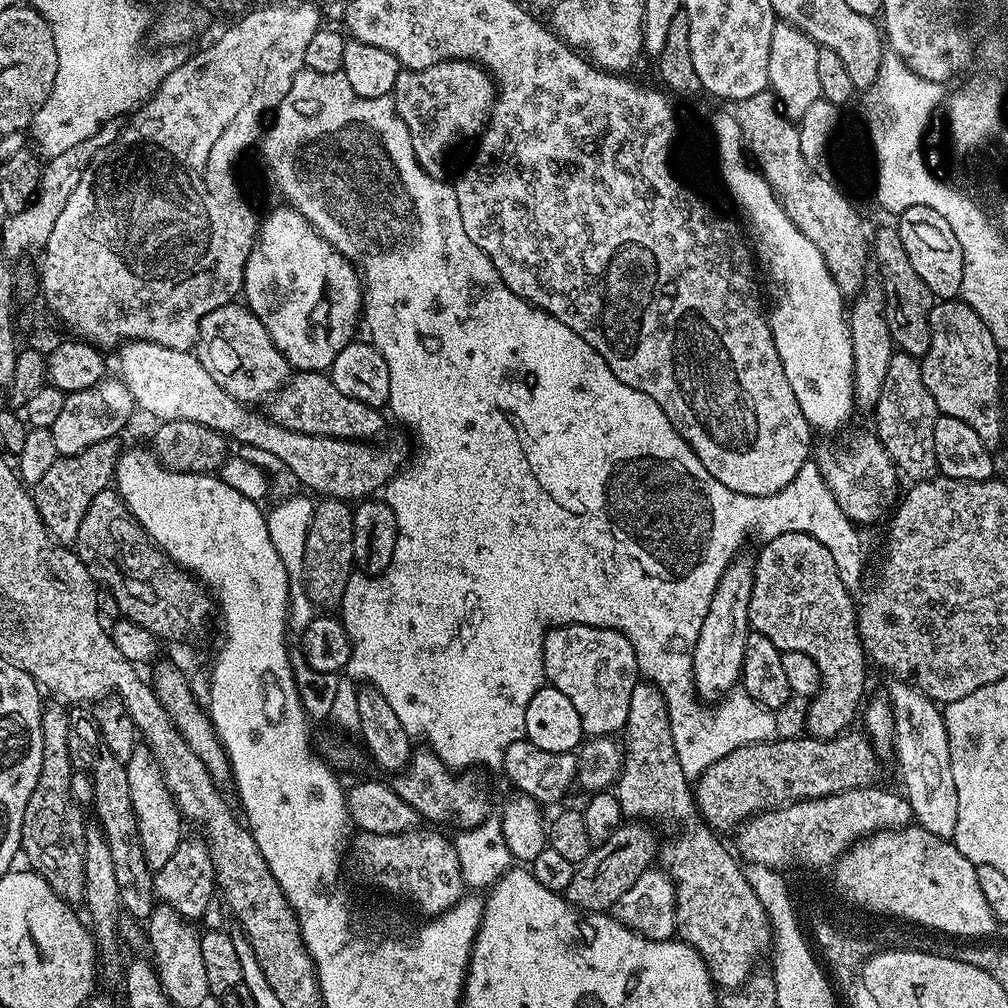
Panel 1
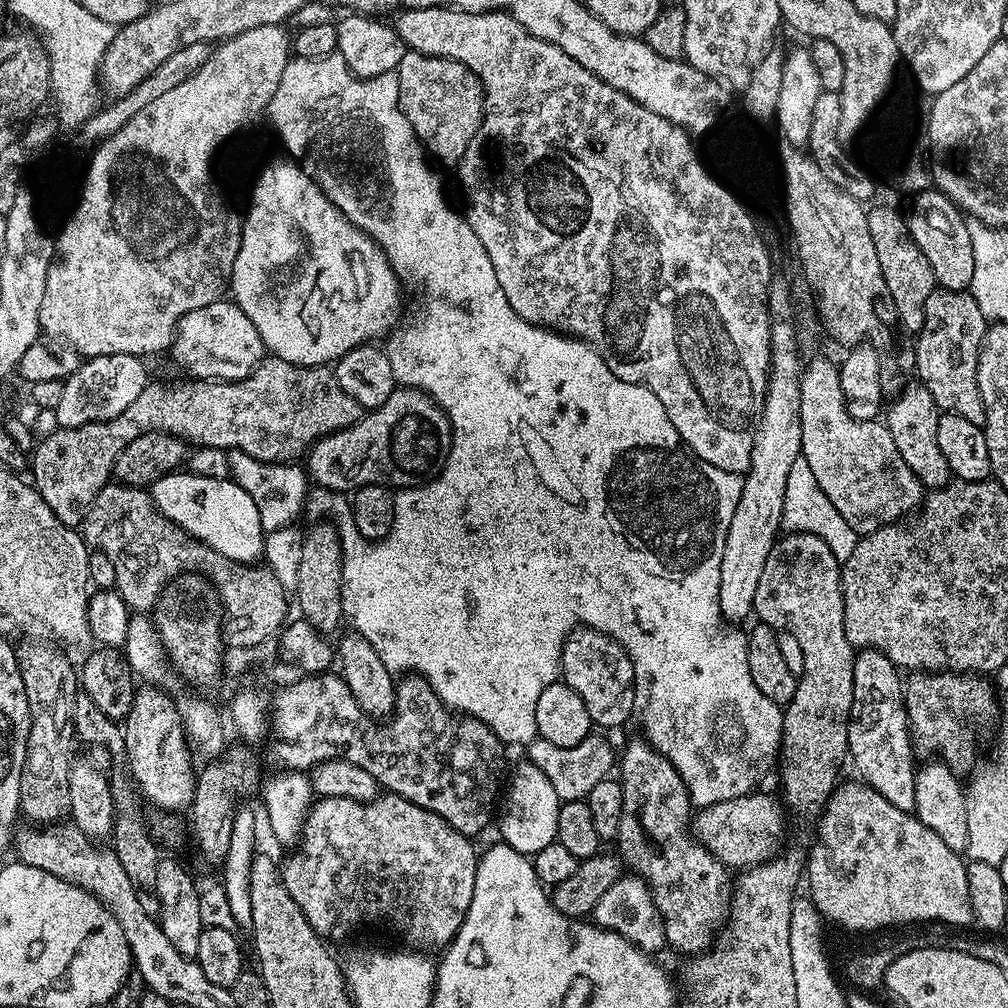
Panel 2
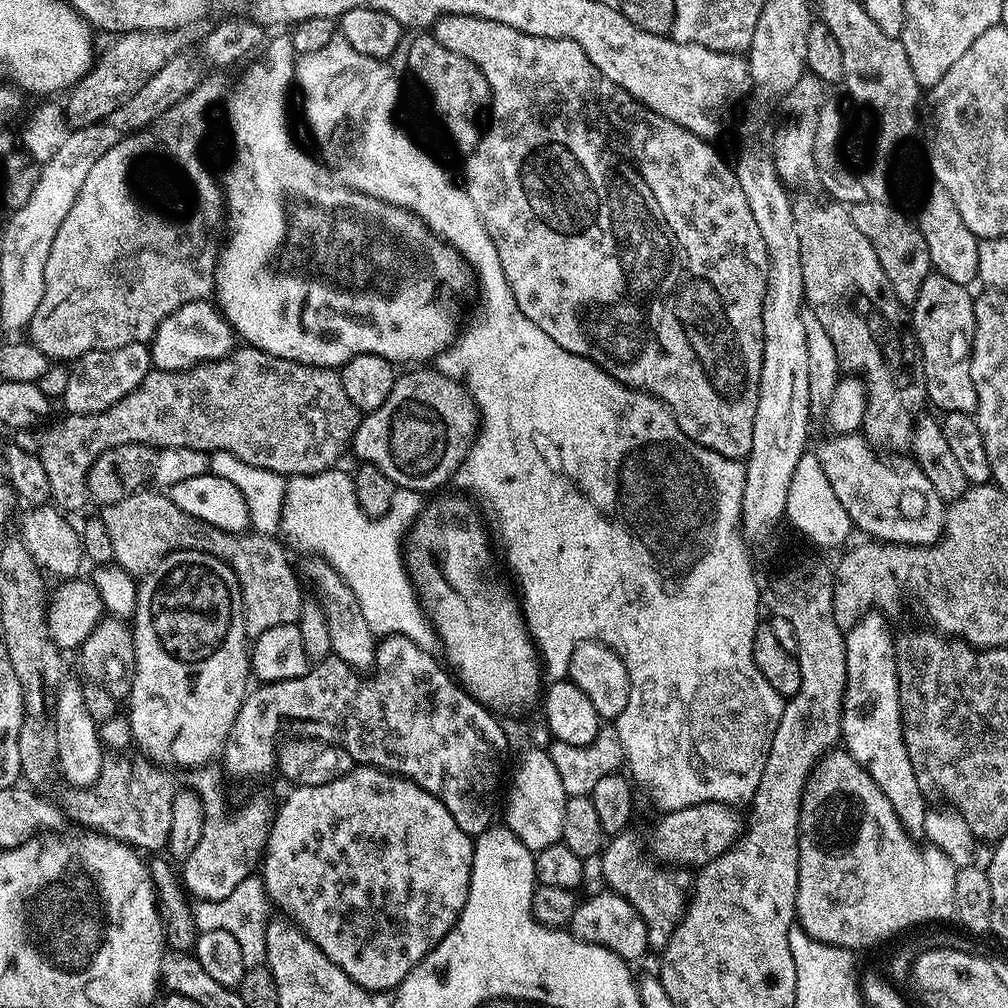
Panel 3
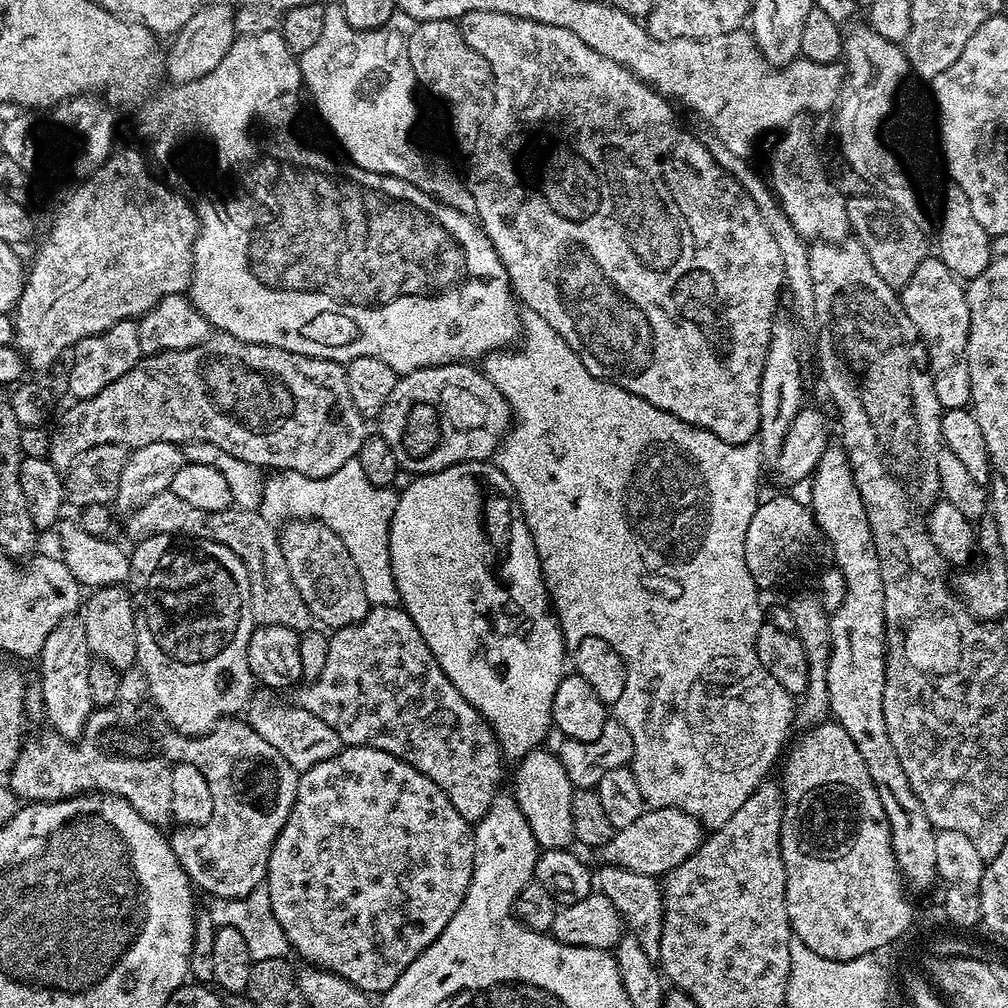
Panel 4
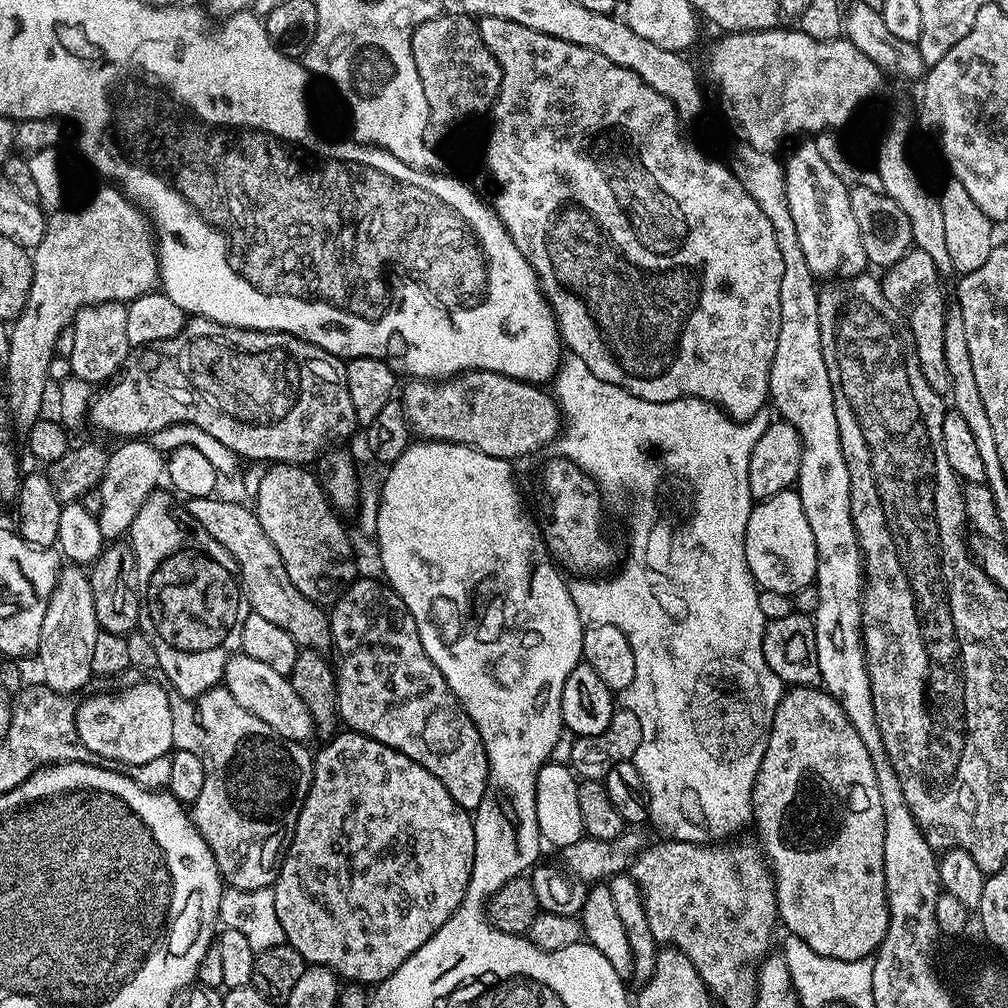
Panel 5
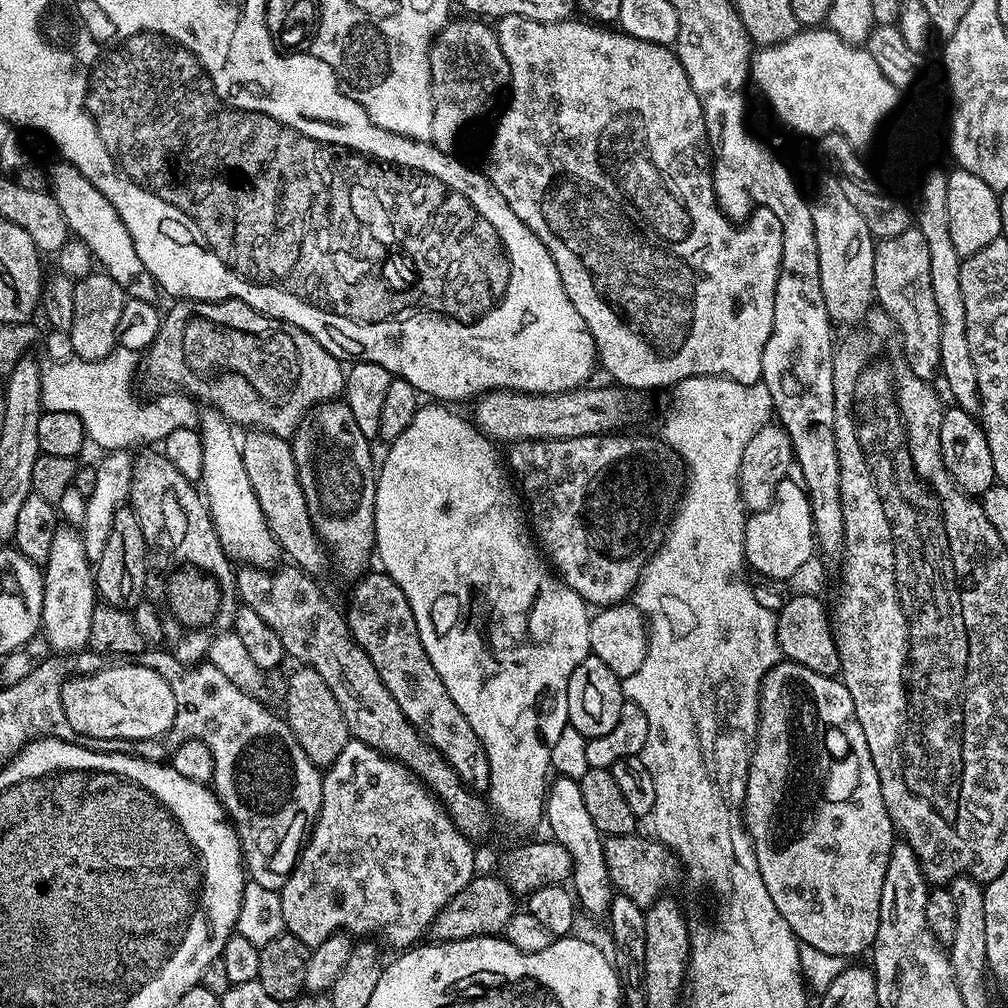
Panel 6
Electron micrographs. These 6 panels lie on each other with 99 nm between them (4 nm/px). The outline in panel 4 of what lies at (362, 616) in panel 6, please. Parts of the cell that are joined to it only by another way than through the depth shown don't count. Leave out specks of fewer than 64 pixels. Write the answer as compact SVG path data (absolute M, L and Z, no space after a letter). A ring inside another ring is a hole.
M377 604L369 607L357 624L335 629L328 636L326 667L319 678L307 681L303 686L305 688L294 697L296 707L310 710L310 714L322 718L322 722L338 734L341 745L386 750L386 754L394 754L414 766L414 770L426 774L426 778L450 798L454 810L458 810L462 818L470 822L481 820L496 801L501 791L500 743L478 710L474 710L474 706L458 694L454 682L446 678L418 626L414 626L414 618L410 618L403 607Z

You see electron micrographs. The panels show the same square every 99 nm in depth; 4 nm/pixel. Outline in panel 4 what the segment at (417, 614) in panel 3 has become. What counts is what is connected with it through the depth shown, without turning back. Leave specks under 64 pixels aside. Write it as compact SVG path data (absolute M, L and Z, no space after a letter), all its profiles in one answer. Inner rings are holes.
M349 466L342 470L334 470L326 478L306 478L306 474L281 473L278 478L272 479L265 485L260 497L260 508L266 510L269 517L280 522L294 520L320 520L334 534L342 540L350 558L354 558L354 566L358 566L358 574L362 578L362 590L366 590L369 605L397 603L396 583L392 577L392 567L388 561L388 531L390 522L394 518L397 493L392 488L376 488L362 474L359 466Z

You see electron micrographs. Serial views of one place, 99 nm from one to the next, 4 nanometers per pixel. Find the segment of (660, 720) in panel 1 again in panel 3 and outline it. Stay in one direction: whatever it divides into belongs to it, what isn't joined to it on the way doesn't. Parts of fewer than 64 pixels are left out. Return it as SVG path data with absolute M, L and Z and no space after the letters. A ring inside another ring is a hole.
M632 830L619 832L605 843L604 851L598 857L600 872L611 891L617 892L646 922L648 947L663 950L668 945L674 930L684 917L688 898L692 890L693 873L684 866L665 866L646 854L646 844L632 833ZM645 852L645 856L644 856ZM689 872L689 873L688 873Z

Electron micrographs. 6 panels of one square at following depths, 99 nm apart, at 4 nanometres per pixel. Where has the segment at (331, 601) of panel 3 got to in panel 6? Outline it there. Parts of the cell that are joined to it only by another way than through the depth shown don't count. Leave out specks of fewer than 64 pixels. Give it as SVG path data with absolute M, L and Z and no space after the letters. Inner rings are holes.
M259 430L249 431L247 435L240 444L240 457L246 466L246 478L250 478L250 486L254 486L258 506L262 506L262 512L266 514L266 522L280 544L281 553L285 557L289 556L292 559L289 561L300 571L313 578L319 577L319 572L330 568L330 553L314 530L314 522L310 522L310 510L298 482L291 443L286 442L283 436Z

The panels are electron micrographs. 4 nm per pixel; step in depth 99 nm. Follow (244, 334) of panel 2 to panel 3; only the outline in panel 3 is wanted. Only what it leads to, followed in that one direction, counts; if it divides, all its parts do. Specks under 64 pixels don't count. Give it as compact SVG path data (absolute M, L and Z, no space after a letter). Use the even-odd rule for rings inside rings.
M211 299L191 300L162 318L158 330L154 330L150 341L152 368L158 372L181 372L195 364L205 364L228 356L237 344L235 329Z

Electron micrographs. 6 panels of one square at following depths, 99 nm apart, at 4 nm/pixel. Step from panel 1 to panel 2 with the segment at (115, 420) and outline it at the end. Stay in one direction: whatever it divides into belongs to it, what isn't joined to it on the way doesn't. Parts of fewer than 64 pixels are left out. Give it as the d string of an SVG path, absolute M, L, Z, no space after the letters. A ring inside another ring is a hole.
M106 354L85 359L80 368L70 374L62 386L62 402L54 413L55 422L61 428L78 428L92 422L106 422L118 418L138 394L150 383L144 369L145 361L134 354Z

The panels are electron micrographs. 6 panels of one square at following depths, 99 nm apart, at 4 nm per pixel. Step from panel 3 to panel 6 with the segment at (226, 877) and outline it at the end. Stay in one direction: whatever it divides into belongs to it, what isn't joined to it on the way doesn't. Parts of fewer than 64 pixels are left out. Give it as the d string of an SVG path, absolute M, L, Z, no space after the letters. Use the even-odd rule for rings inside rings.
M168 650L145 651L142 664L157 671L174 692L177 714L166 735L169 745L178 745L183 740L202 740L212 751L214 770L210 784L228 819L236 827L240 839L240 855L251 883L279 892L306 843L308 827L316 824L316 815L322 806L324 778L321 769L316 768L310 758L306 758L306 750L298 746L298 738L294 738L288 723L279 715L276 717L266 705L259 704L253 693L234 686L230 678L226 678L226 674L222 674L222 670L213 664L201 662L188 667Z

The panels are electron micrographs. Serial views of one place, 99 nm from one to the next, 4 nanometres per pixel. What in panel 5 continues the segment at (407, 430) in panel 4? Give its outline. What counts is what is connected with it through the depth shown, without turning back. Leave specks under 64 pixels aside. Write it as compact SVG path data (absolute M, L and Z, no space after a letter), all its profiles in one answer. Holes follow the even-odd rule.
M462 372L447 380L407 381L402 403L404 417L408 419L409 429L422 440L445 440L455 444L465 444L471 448L482 450L482 454L490 454L494 458L502 458L516 462L519 456L528 456L531 452L540 452L551 445L561 435L562 417L560 406L553 395L543 392L543 387L527 384L525 380L515 380L497 372Z

